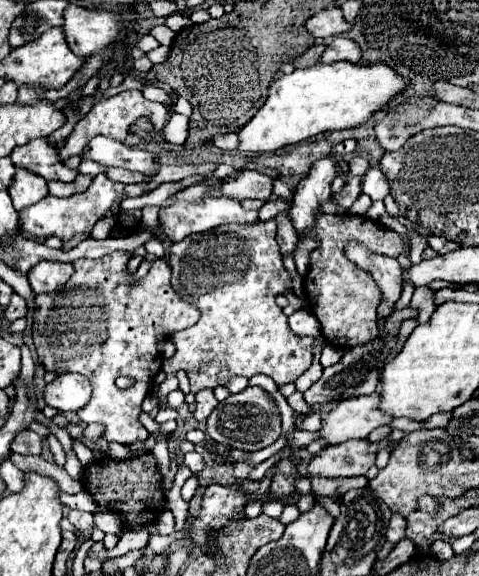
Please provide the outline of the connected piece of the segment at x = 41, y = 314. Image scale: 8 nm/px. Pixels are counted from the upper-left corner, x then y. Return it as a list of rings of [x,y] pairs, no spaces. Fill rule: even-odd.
[[[113,251],[111,255],[105,255],[101,259],[77,259],[73,263],[75,273],[67,281],[65,289],[57,295],[37,295],[35,299],[35,313],[33,313],[33,341],[37,347],[39,363],[45,367],[45,371],[53,373],[65,373],[65,371],[75,371],[83,373],[91,385],[93,385],[93,397],[91,401],[77,413],[79,419],[85,425],[101,425],[103,427],[103,437],[107,441],[131,445],[137,439],[147,439],[149,433],[147,429],[139,423],[139,413],[141,413],[141,403],[147,395],[153,391],[153,379],[163,367],[163,357],[157,349],[159,339],[169,337],[175,331],[187,329],[193,325],[193,321],[199,319],[197,307],[185,303],[169,283],[171,277],[171,267],[165,261],[153,261],[149,273],[133,281],[131,277],[125,275],[125,265],[129,261],[131,253],[127,251]],[[51,347],[89,347],[85,349],[83,355],[71,357],[71,359],[55,359]],[[119,375],[131,375],[137,379],[137,383],[131,389],[117,389],[115,379]]]

